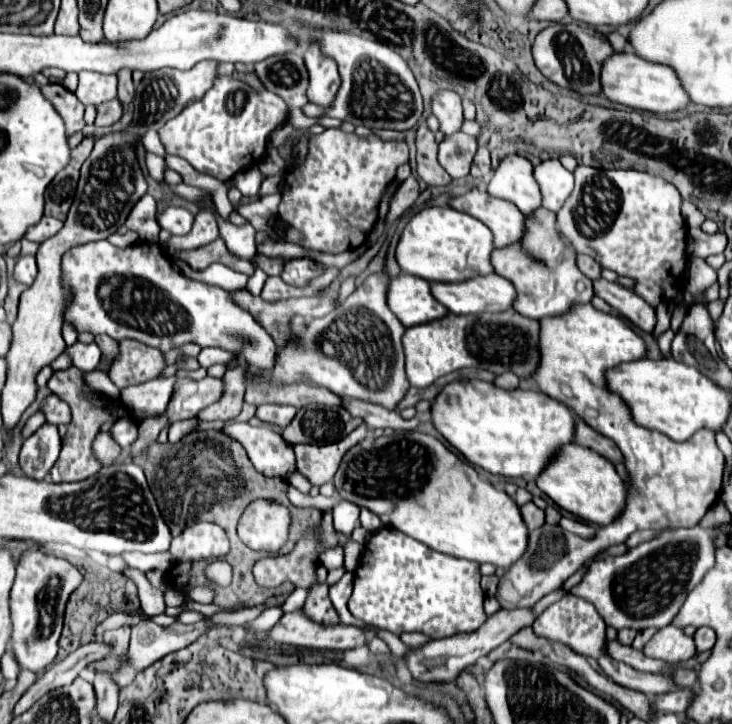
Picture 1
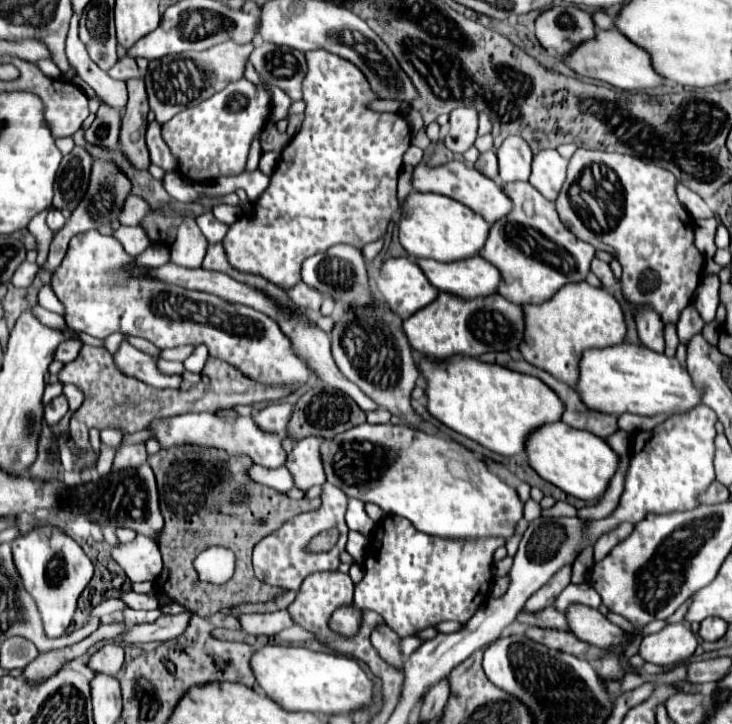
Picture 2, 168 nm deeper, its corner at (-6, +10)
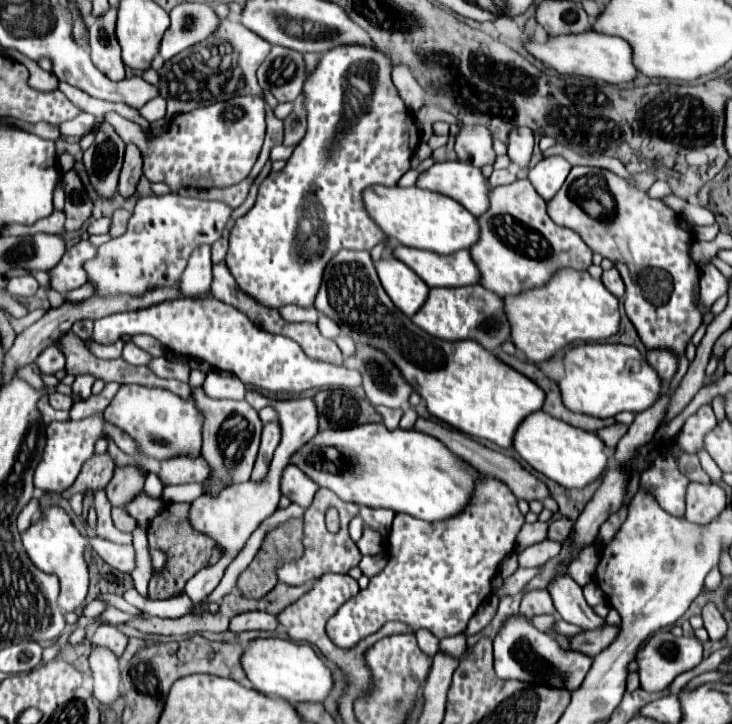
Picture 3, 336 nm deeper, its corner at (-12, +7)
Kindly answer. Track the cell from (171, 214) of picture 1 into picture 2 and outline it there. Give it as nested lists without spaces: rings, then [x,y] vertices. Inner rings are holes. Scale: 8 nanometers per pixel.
[[[184,216],[178,226],[178,238],[172,244],[170,260],[184,268],[198,268],[206,254],[206,238],[202,236],[196,220],[192,216]]]

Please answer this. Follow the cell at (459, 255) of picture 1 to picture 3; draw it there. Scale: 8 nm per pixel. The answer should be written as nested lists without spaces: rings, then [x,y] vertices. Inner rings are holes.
[[[374,185],[362,193],[362,201],[370,219],[382,229],[388,239],[398,239],[406,247],[428,249],[440,255],[450,255],[460,249],[470,249],[478,239],[476,217],[458,201],[424,191],[420,187],[384,187]]]

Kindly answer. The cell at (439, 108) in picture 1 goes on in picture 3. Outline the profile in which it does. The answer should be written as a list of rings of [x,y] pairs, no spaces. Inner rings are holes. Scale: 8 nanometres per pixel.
[[[464,125],[456,137],[458,159],[474,167],[494,165],[496,153],[492,149],[492,137],[486,127]]]

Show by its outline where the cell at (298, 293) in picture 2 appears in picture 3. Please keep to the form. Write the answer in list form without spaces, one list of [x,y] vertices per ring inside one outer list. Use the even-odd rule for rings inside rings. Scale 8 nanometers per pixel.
[[[284,305],[278,309],[280,317],[284,317],[284,321],[288,323],[316,323],[318,321],[318,315],[316,309],[300,309],[296,305]]]

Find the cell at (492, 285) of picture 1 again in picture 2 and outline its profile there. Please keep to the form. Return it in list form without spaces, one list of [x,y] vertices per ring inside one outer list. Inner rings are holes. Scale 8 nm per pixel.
[[[482,256],[470,258],[470,262],[454,262],[454,266],[442,266],[438,262],[418,262],[426,278],[442,292],[472,300],[498,292],[502,282],[500,272]]]

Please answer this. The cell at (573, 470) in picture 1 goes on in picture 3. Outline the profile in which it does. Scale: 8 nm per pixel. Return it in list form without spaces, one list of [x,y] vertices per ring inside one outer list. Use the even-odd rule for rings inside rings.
[[[544,411],[530,413],[526,421],[522,421],[514,433],[512,447],[516,453],[530,463],[536,471],[544,473],[552,481],[564,487],[584,487],[600,477],[604,467],[608,465],[608,457],[604,453],[604,443],[598,439],[596,433],[576,429],[556,417],[548,417]]]

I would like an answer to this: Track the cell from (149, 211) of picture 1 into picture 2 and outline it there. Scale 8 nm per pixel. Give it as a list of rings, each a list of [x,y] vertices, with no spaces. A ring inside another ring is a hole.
[[[130,196],[130,198],[126,200],[126,206],[122,208],[120,222],[122,222],[122,226],[140,226],[142,220],[144,220],[150,212],[154,212],[154,210],[148,206],[148,202],[146,202],[144,198],[140,198],[140,196]]]

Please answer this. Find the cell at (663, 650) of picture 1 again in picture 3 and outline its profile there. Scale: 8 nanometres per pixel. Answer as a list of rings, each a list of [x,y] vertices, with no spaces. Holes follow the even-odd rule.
[[[668,629],[656,631],[650,635],[644,645],[636,651],[638,663],[638,675],[640,675],[640,687],[648,693],[666,689],[680,673],[694,669],[702,661],[702,643],[696,637],[674,637]]]

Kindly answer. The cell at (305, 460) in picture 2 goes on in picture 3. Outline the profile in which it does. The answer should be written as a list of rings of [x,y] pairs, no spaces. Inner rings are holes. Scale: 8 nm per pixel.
[[[288,465],[288,469],[282,471],[280,491],[292,503],[308,509],[316,489],[318,489],[318,485],[314,481],[308,481],[308,477],[304,477],[304,473],[300,473],[300,469],[296,469],[296,465]]]

